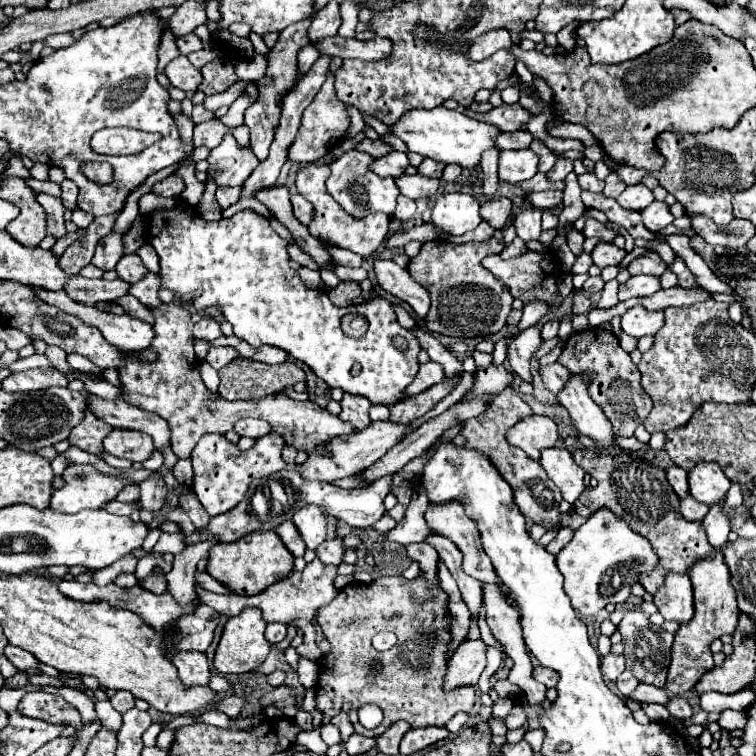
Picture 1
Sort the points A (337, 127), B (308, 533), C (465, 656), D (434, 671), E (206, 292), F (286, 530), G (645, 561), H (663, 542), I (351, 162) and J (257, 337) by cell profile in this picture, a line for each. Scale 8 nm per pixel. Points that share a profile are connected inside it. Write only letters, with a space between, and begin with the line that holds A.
A
B
C
D
E J
F
G
H
I

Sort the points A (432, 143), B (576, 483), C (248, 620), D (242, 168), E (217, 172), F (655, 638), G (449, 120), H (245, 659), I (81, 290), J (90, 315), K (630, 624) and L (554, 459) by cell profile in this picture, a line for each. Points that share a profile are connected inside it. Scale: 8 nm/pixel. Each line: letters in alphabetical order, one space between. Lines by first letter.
A G
B L
C H
D E
F K
I
J

